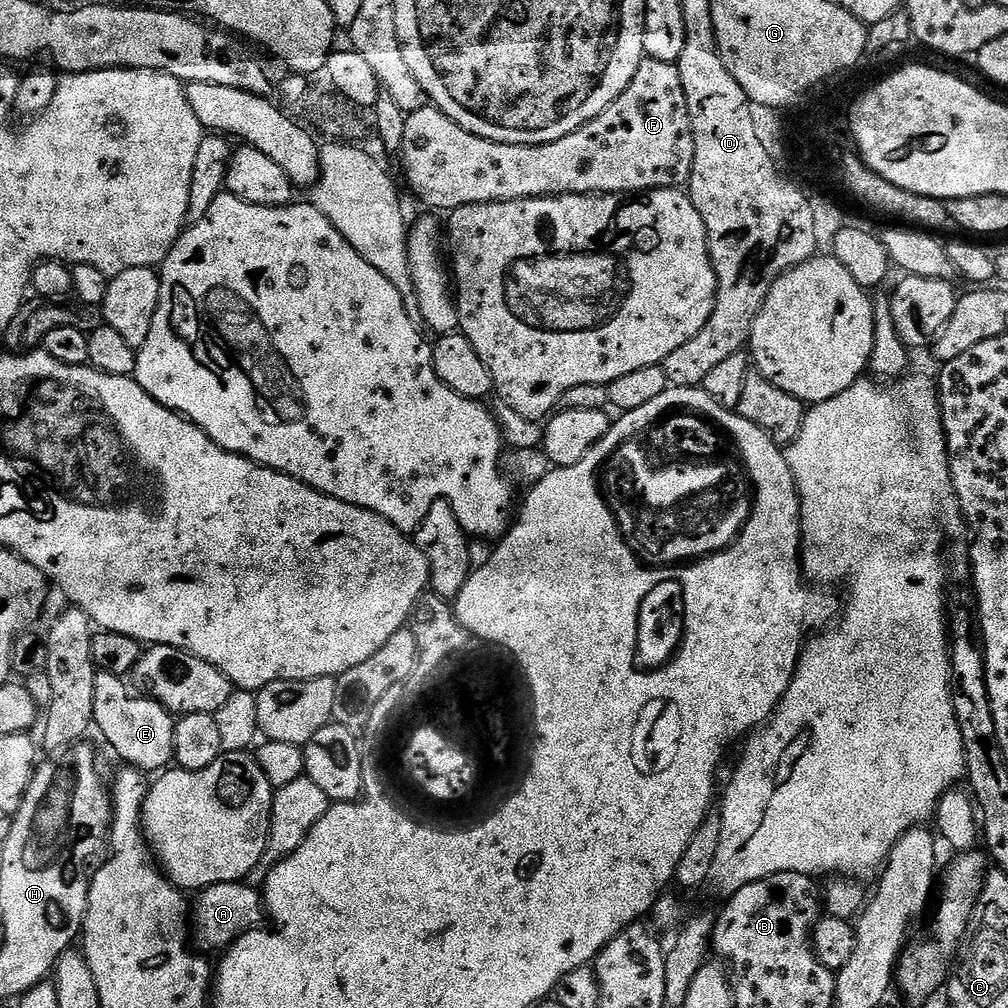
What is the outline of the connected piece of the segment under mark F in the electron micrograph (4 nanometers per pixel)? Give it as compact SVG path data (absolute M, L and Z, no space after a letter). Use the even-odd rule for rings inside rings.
M644 59L640 63L638 74L634 74L630 86L626 86L626 90L622 90L619 98L610 106L606 106L606 110L602 110L602 114L598 114L589 124L581 126L577 132L566 134L566 138L555 140L549 144L495 144L492 140L470 134L470 130L458 126L458 122L454 122L445 112L440 111L435 106L425 106L417 112L409 112L407 117L404 145L399 150L398 159L400 159L401 166L404 167L404 176L408 179L413 194L428 207L425 208L428 210L436 210L432 208L451 210L471 204L489 204L490 202L506 202L507 200L533 200L539 196L590 196L593 194L615 196L617 194L650 192L653 188L674 188L687 185L688 175L694 162L694 134L690 126L690 110L686 106L686 90L682 90L682 74L679 63L671 64L670 62Z

